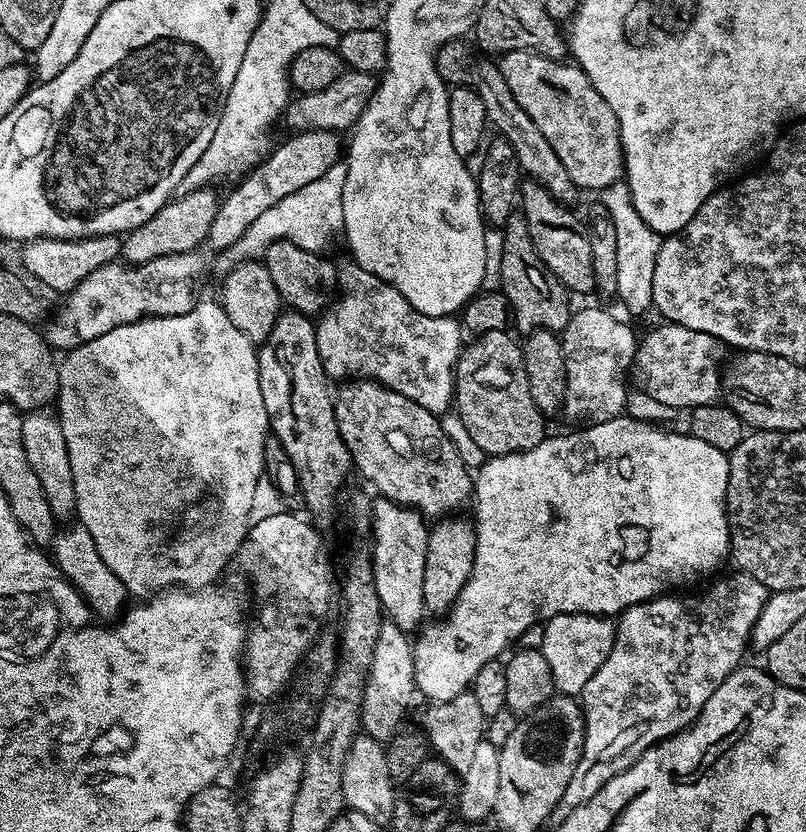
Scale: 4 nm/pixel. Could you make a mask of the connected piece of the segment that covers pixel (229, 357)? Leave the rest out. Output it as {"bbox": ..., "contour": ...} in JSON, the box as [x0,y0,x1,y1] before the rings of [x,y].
{"bbox":[58,303,270,594],"contour":[[[197,303],[195,308],[190,309],[186,314],[178,314],[177,316],[150,316],[143,320],[135,320],[129,324],[118,326],[114,330],[110,330],[106,334],[102,334],[98,338],[94,338],[90,342],[86,342],[82,346],[73,348],[59,361],[58,371],[60,374],[60,383],[58,385],[58,401],[60,400],[60,412],[58,411],[58,419],[62,428],[62,435],[66,438],[66,449],[70,458],[70,469],[73,470],[74,491],[77,494],[77,504],[75,515],[78,517],[79,523],[90,532],[90,537],[94,538],[97,543],[98,552],[102,556],[102,560],[106,562],[106,566],[110,568],[121,579],[121,582],[127,588],[129,593],[148,592],[144,594],[156,594],[161,590],[199,590],[209,587],[213,583],[212,580],[224,567],[229,563],[233,563],[234,557],[240,550],[240,544],[244,540],[244,535],[250,527],[250,506],[254,506],[254,486],[258,486],[258,478],[265,475],[264,471],[264,447],[270,435],[268,427],[268,415],[266,414],[266,402],[262,402],[262,386],[260,385],[260,375],[258,374],[258,348],[257,345],[250,342],[250,338],[246,338],[246,334],[242,334],[242,330],[238,330],[238,326],[234,326],[234,322],[230,322],[230,318],[226,318],[226,310],[221,308],[219,303],[204,304]]]}

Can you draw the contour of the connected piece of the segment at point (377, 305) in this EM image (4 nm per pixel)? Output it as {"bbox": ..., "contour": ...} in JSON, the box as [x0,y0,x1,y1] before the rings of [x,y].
{"bbox":[315,262,462,414],"contour":[[[354,262],[347,263],[340,264],[338,268],[340,297],[337,300],[335,297],[315,321],[318,354],[328,377],[339,382],[349,378],[363,378],[413,399],[432,413],[443,414],[449,411],[454,404],[456,361],[460,359],[462,351],[461,321],[452,316],[427,316],[414,310],[414,306],[410,306],[410,302],[406,302],[406,298],[402,298],[394,286],[362,270]]]}

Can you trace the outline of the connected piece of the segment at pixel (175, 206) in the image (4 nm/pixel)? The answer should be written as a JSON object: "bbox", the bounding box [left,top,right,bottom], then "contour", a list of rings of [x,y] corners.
{"bbox":[122,186,218,265],"contour":[[[209,186],[199,188],[185,196],[176,196],[154,214],[142,226],[127,233],[122,240],[122,256],[129,265],[145,264],[154,258],[162,258],[166,254],[182,254],[183,252],[194,252],[208,239],[210,230],[214,227],[218,211],[217,189]]]}

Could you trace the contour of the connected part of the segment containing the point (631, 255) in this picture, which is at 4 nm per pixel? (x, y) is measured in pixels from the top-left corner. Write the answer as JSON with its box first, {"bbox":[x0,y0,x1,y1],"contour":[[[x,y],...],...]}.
{"bbox":[602,183,662,316],"contour":[[[627,183],[612,184],[604,192],[602,203],[612,219],[616,245],[618,246],[618,286],[616,296],[634,315],[640,316],[644,311],[652,308],[652,287],[654,286],[654,266],[658,262],[658,250],[662,243],[662,237],[634,210],[632,195],[628,193]]]}

